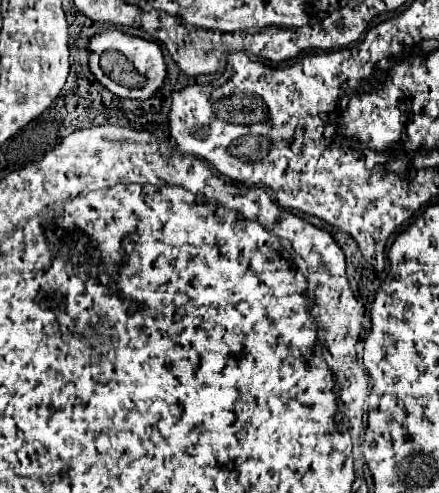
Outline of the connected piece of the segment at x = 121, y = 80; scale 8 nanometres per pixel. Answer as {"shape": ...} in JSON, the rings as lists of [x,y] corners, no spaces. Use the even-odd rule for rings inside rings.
{"shape":[[[107,28],[103,30],[101,34],[93,36],[91,38],[91,48],[89,52],[93,56],[89,56],[89,66],[91,66],[91,72],[95,74],[95,78],[109,90],[113,92],[115,96],[119,98],[133,98],[133,100],[147,100],[147,98],[153,98],[155,92],[161,90],[163,82],[165,82],[165,76],[167,76],[167,66],[165,66],[165,60],[163,60],[163,52],[159,48],[157,42],[151,42],[151,40],[143,40],[143,38],[135,38],[131,34],[123,34],[121,30],[117,28]],[[109,52],[109,54],[121,54],[125,56],[135,70],[115,70],[115,66],[111,70],[103,70],[101,68],[101,56]]]}

